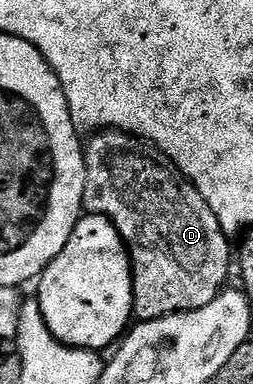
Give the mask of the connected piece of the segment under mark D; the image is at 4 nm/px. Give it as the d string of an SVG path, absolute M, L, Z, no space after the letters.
M103 129L95 135L91 140L86 140L83 160L85 161L85 193L83 194L84 208L92 215L103 215L117 229L117 233L121 233L123 243L127 247L127 253L131 256L131 277L133 283L133 315L136 320L160 319L166 315L172 315L178 311L196 311L205 305L209 305L209 301L213 301L219 296L219 292L228 286L227 270L233 267L233 247L230 247L229 237L221 229L221 225L217 221L217 217L213 213L213 209L209 209L209 205L205 201L205 197L201 197L201 193L197 193L197 189L180 173L169 161L169 157L165 157L158 151L156 147L150 143L136 139L134 135L127 134L126 131L116 131L114 129Z

